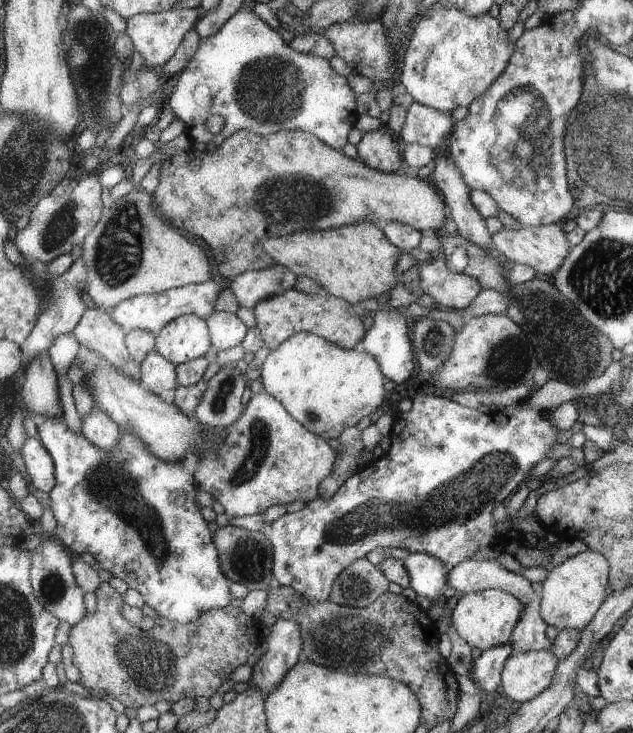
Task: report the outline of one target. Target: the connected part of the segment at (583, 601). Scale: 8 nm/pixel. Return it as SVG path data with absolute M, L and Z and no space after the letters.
M587 550L558 564L549 572L540 592L541 616L547 625L563 630L587 629L603 607L610 591L610 563L605 556Z

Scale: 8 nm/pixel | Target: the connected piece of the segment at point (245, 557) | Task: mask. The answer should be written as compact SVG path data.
M233 525L215 531L223 572L232 582L239 582L249 590L265 590L275 584L273 576L273 544L263 532L249 531Z

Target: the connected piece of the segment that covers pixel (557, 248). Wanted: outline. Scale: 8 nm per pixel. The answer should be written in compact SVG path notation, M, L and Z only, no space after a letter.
M555 223L540 227L522 226L519 230L503 228L499 233L493 235L493 250L500 257L515 263L532 266L539 274L547 274L551 279L563 266L572 247L568 234Z

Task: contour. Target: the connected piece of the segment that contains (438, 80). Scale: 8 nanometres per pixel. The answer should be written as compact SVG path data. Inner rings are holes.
M440 1L428 8L429 14L421 18L410 37L411 42L397 79L414 102L450 113L459 106L468 107L474 100L488 93L515 56L515 43L509 42L510 29L503 25L501 19L493 18L491 14L474 16L459 6L443 6Z

